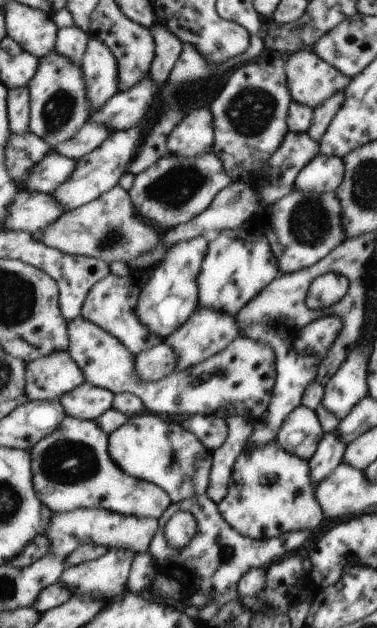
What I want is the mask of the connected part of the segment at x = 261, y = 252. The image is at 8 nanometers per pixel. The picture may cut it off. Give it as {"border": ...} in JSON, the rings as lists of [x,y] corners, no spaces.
{"border":[[[250,225],[242,226],[239,228],[239,232],[223,230],[209,244],[209,252],[207,252],[205,260],[203,260],[201,274],[197,278],[197,284],[199,284],[199,307],[213,308],[213,310],[219,310],[219,312],[235,316],[247,302],[254,299],[261,290],[269,286],[280,275],[277,259],[274,258],[266,239],[261,237],[262,240],[259,240],[259,242],[251,240],[249,248],[247,248],[247,234],[250,235]]]}

